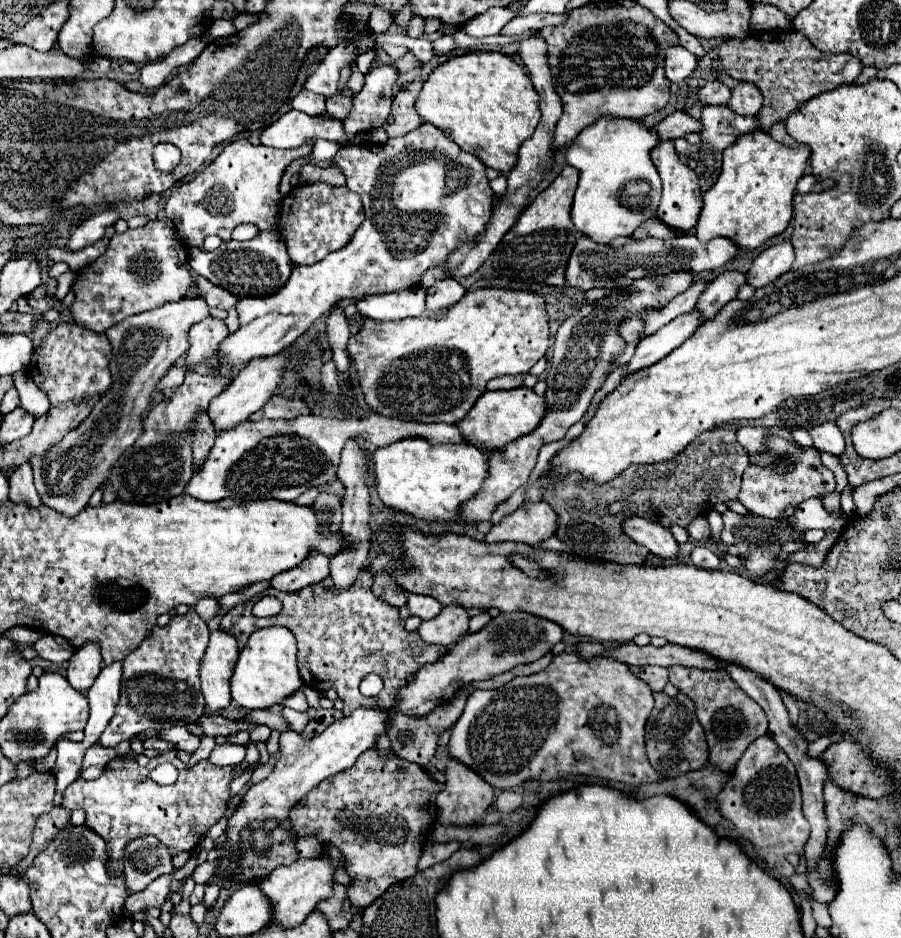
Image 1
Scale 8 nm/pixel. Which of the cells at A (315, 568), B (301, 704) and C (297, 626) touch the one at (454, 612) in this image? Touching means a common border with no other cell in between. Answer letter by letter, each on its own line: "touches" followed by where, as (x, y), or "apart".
A: apart
B: apart
C: touches (436, 643)

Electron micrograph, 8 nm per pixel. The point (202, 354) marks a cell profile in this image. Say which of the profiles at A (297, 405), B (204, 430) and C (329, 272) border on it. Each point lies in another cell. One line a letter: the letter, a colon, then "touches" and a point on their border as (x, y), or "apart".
A: apart
B: apart
C: touches (222, 340)

